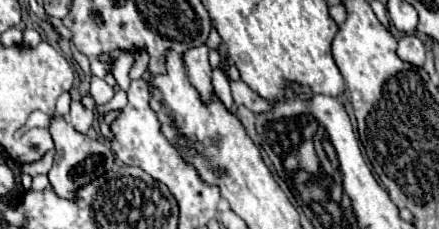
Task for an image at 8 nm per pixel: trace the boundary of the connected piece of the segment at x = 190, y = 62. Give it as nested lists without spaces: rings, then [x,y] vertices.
[[[199,46],[185,52],[185,64],[187,64],[187,76],[193,88],[201,94],[203,102],[209,102],[213,96],[213,84],[211,84],[211,66],[207,60],[209,48]]]

